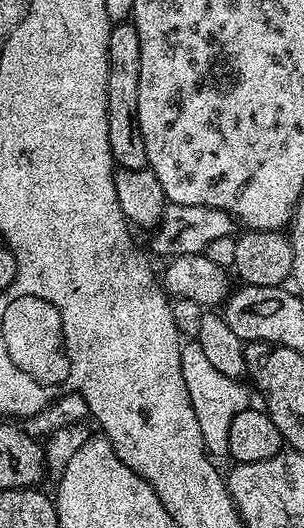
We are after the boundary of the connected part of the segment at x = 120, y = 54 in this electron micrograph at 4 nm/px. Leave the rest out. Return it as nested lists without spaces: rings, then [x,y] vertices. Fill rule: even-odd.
[[[119,22],[114,25],[109,34],[109,78],[107,79],[107,121],[109,122],[109,150],[113,154],[116,165],[119,168],[128,168],[129,170],[141,170],[147,167],[147,155],[145,154],[145,138],[141,138],[141,126],[137,122],[137,86],[141,82],[141,42],[135,29],[134,23]]]

